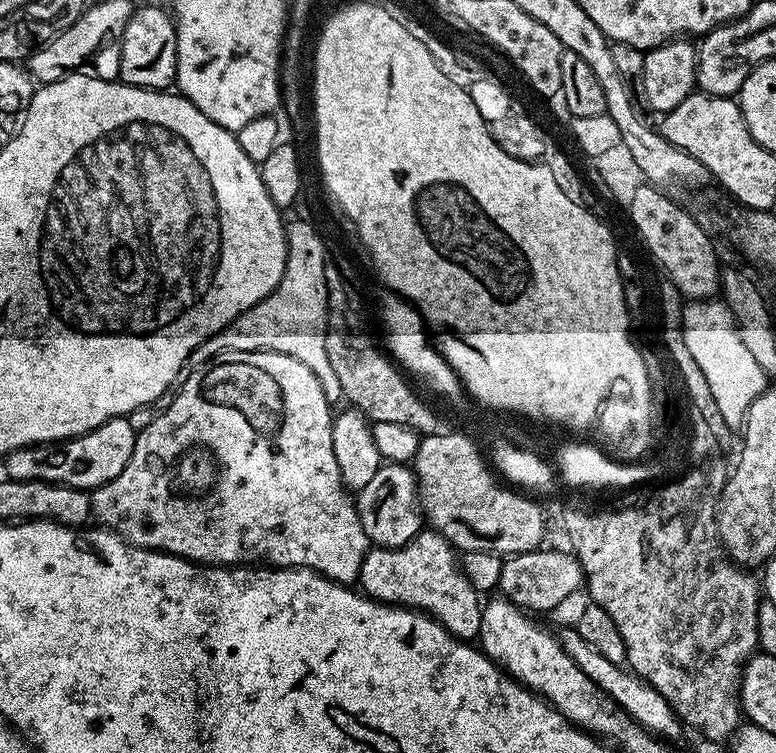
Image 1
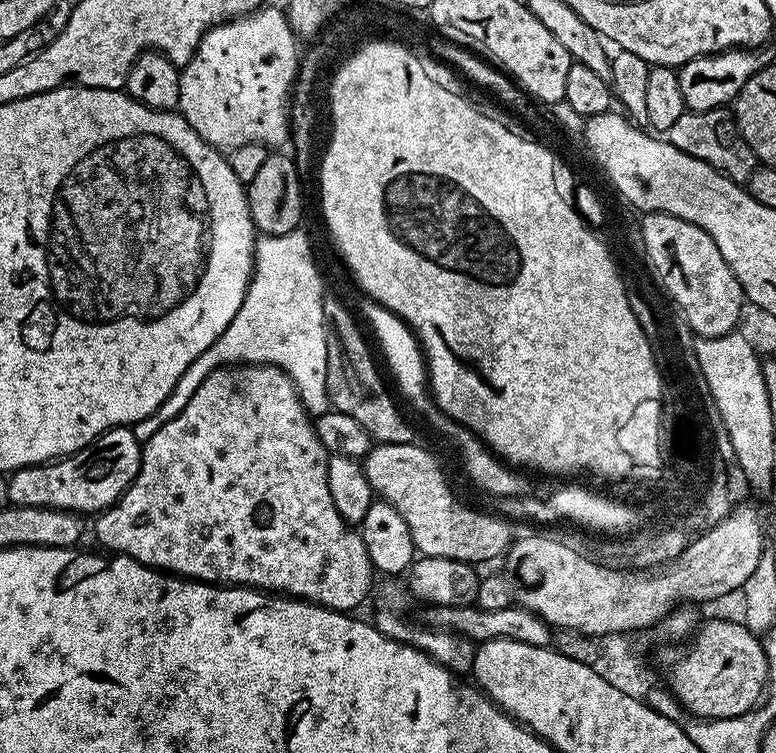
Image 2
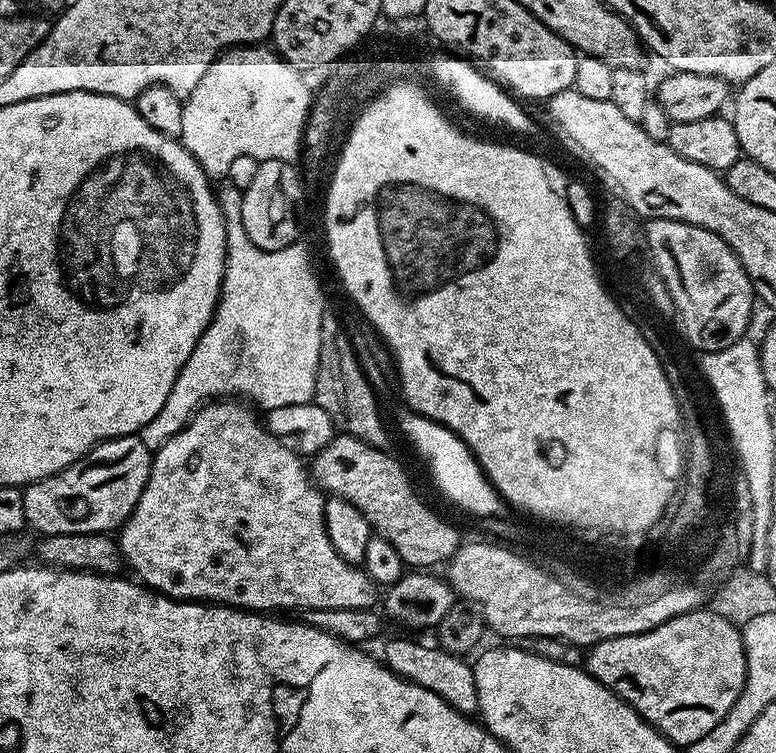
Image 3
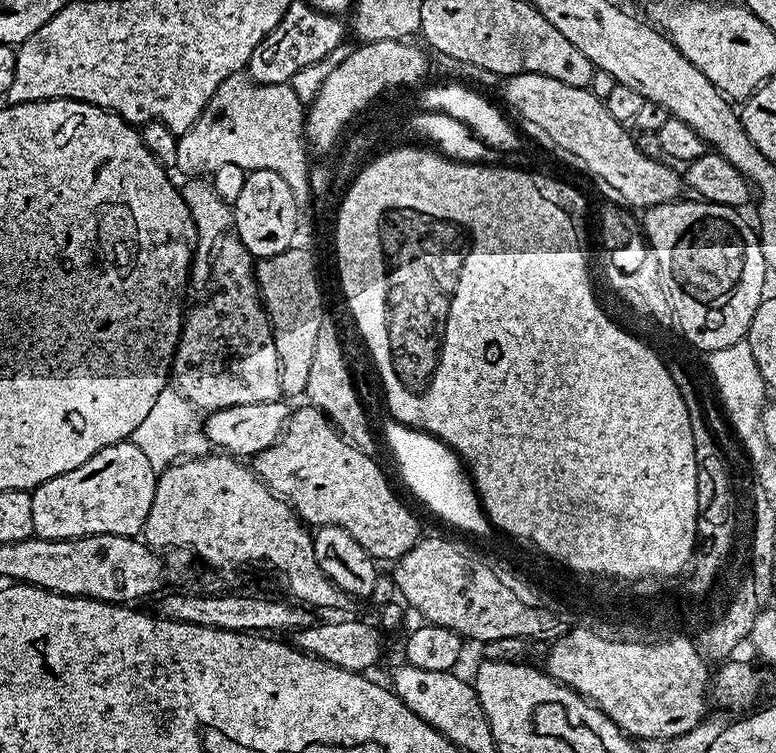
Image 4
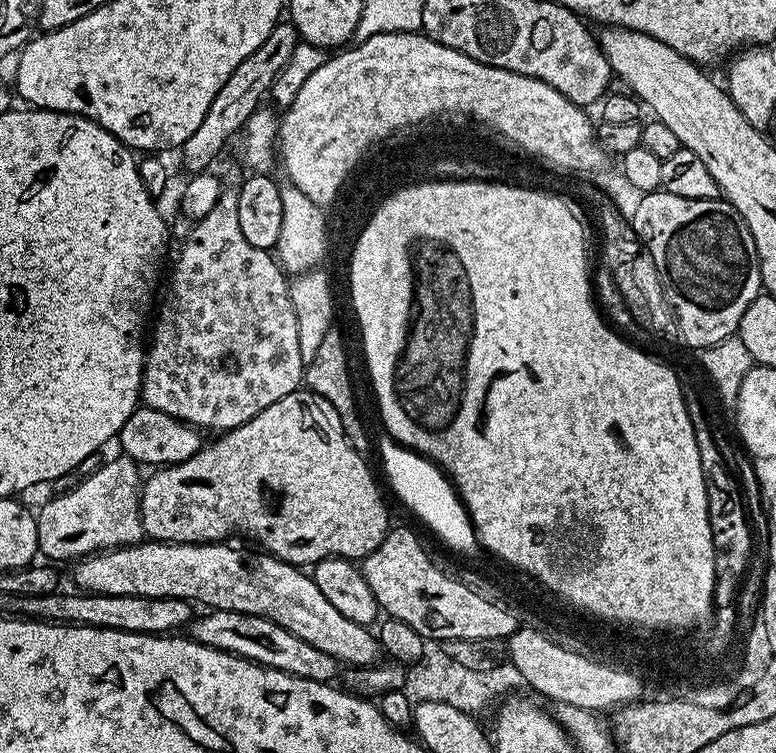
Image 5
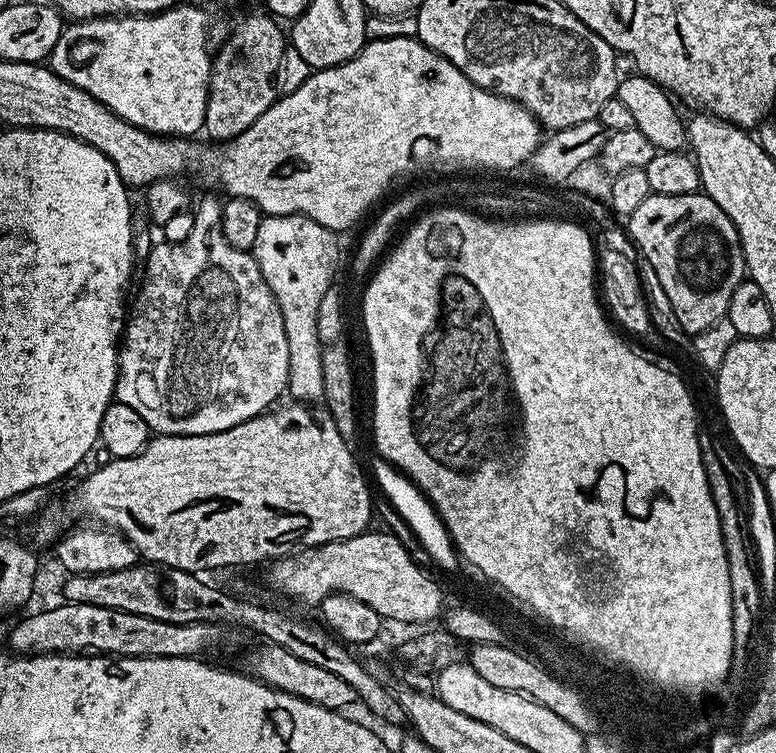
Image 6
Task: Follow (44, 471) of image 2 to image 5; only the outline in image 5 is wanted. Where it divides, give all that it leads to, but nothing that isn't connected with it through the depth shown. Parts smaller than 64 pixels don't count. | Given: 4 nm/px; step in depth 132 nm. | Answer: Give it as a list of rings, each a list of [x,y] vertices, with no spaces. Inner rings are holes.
[[[116,454],[113,460],[105,462],[101,468],[96,468],[81,484],[73,486],[69,492],[48,500],[35,513],[38,526],[39,555],[49,556],[49,561],[68,560],[75,562],[85,556],[103,552],[109,548],[129,548],[131,544],[141,543],[145,539],[142,518],[140,517],[140,490],[142,484],[141,465],[131,460],[129,456]]]

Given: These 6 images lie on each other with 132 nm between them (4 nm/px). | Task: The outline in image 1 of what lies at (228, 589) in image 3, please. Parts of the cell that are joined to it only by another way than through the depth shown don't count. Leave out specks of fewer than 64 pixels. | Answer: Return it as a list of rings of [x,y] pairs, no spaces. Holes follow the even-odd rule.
[[[220,352],[183,377],[182,383],[175,389],[170,407],[162,410],[162,414],[158,414],[150,426],[137,432],[134,454],[130,454],[126,470],[91,493],[95,523],[116,532],[129,544],[151,548],[154,552],[168,552],[171,556],[181,556],[183,560],[201,566],[309,568],[311,572],[318,572],[336,584],[355,585],[360,579],[362,562],[370,545],[366,530],[362,530],[353,493],[344,487],[338,462],[334,459],[333,419],[333,405],[326,402],[326,394],[322,394],[322,386],[306,362],[298,362],[298,358],[281,352]]]

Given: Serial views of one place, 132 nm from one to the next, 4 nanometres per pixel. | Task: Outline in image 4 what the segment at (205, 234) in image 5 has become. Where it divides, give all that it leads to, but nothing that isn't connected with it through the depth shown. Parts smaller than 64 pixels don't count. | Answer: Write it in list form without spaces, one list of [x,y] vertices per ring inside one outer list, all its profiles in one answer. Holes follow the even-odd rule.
[[[235,234],[221,239],[216,250],[216,261],[212,264],[212,284],[216,292],[210,293],[201,304],[187,309],[184,324],[180,328],[180,341],[176,353],[172,355],[170,373],[175,388],[204,414],[230,406],[247,406],[249,402],[278,400],[284,392],[278,346],[272,333],[272,319],[260,295],[254,257]]]

